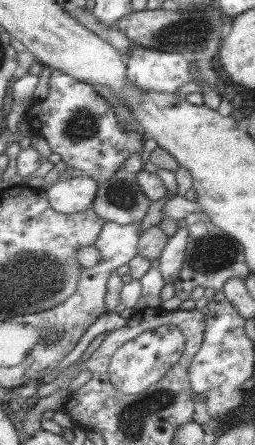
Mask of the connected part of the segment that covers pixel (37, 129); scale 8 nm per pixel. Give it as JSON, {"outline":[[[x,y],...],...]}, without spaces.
{"outline":[[[51,69],[51,76],[49,77],[48,81],[48,95],[45,99],[42,98],[34,98],[32,103],[30,103],[29,110],[26,112],[26,117],[24,118],[30,125],[31,133],[33,135],[38,135],[43,137],[49,144],[50,149],[52,150],[53,153],[56,153],[60,156],[62,156],[62,160],[68,164],[68,167],[73,167],[76,169],[80,169],[83,173],[83,175],[91,177],[92,179],[96,179],[96,181],[99,182],[104,182],[107,179],[110,179],[113,173],[115,172],[115,169],[119,166],[124,165],[126,160],[130,158],[132,155],[137,155],[140,154],[144,151],[144,141],[143,137],[145,136],[143,134],[139,134],[138,132],[138,127],[136,122],[136,125],[133,126],[133,131],[127,133],[125,131],[125,124],[120,124],[119,118],[114,112],[114,108],[112,105],[108,104],[106,100],[100,96],[98,92],[94,90],[94,87],[90,84],[87,83],[80,83],[77,79],[74,79],[73,77],[70,77],[69,75],[66,75],[63,71],[60,70],[54,70]]]}

